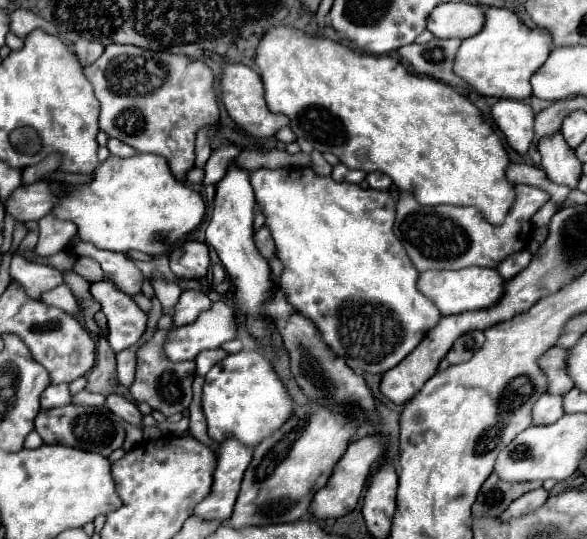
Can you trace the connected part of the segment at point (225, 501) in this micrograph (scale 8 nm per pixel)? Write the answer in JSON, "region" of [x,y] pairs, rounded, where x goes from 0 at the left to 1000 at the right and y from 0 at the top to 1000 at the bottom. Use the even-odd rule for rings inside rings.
{"region":[[[385,814],[365,837],[368,844],[368,874],[365,900],[358,918],[341,929],[330,944],[330,955],[344,963],[392,963],[416,874],[429,855],[433,829],[409,822],[405,814]]]}

